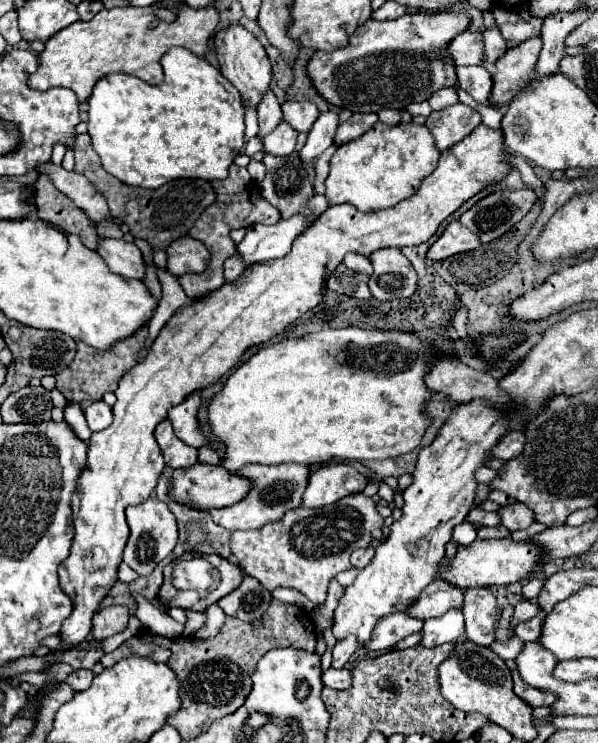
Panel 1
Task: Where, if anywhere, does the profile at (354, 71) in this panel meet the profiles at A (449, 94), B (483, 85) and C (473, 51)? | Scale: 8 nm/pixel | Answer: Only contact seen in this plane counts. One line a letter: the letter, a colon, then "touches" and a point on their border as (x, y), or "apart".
A: touches (439, 90)
B: touches (456, 76)
C: touches (447, 46)

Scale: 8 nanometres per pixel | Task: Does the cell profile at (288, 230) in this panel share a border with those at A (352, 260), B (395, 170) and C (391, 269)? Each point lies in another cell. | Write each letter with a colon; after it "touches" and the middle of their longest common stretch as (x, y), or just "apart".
A: apart
B: touches (326, 198)
C: apart

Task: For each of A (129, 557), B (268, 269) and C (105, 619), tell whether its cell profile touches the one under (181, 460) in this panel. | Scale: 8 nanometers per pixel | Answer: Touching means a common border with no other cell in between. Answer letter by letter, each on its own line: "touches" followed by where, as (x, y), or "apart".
A: apart
B: touches (157, 442)
C: apart

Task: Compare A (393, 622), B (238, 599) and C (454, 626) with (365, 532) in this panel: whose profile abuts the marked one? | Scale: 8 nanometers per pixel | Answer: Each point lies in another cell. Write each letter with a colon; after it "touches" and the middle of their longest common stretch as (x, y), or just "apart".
A: apart
B: touches (259, 581)
C: apart

